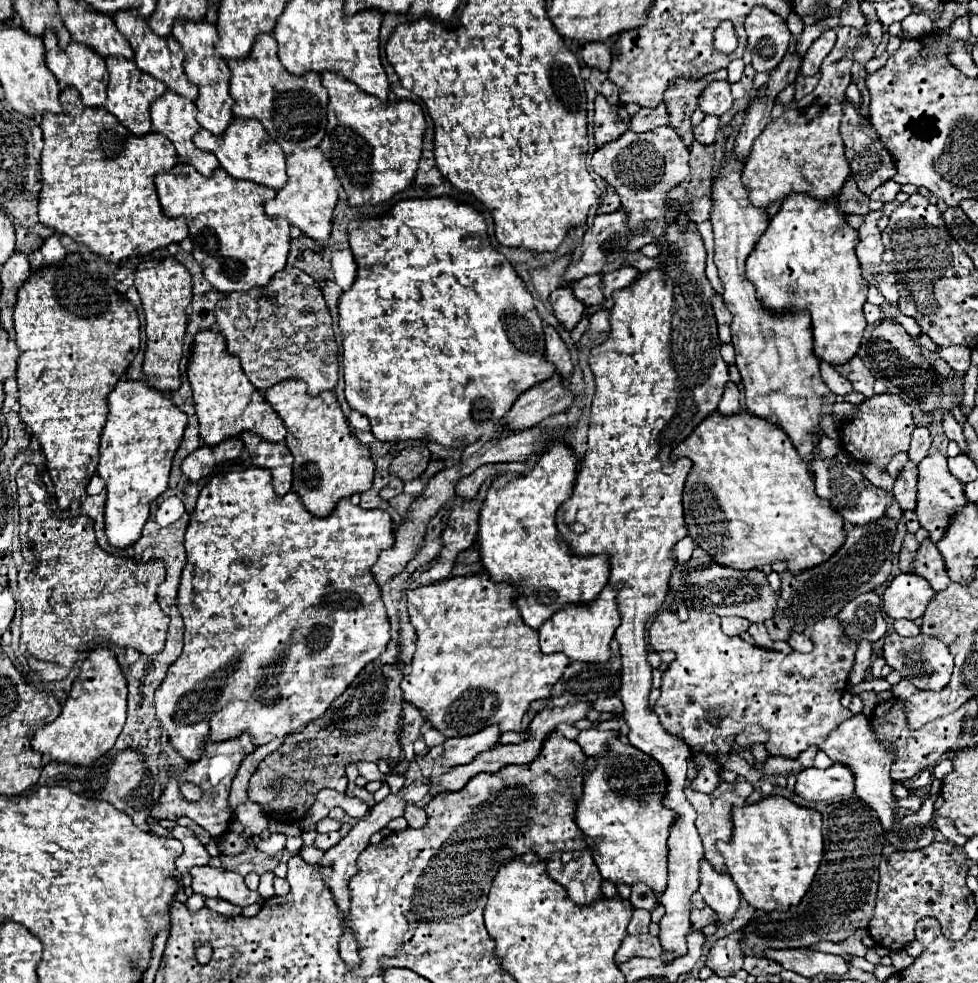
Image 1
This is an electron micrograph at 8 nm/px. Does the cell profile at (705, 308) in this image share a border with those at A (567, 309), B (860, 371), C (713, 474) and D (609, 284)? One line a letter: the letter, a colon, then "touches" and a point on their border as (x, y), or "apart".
A: apart
B: apart
C: touches (689, 469)
D: touches (621, 288)

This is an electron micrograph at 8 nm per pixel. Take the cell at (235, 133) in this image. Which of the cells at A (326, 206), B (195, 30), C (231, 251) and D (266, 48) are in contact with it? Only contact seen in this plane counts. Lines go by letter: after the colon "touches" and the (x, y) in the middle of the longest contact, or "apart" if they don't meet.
A: touches (286, 174)
B: touches (222, 132)
C: touches (246, 179)
D: touches (265, 130)

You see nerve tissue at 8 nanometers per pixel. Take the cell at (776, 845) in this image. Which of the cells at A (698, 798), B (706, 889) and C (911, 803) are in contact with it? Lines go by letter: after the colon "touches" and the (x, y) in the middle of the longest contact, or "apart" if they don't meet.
A: touches (730, 836)
B: touches (734, 883)
C: apart

